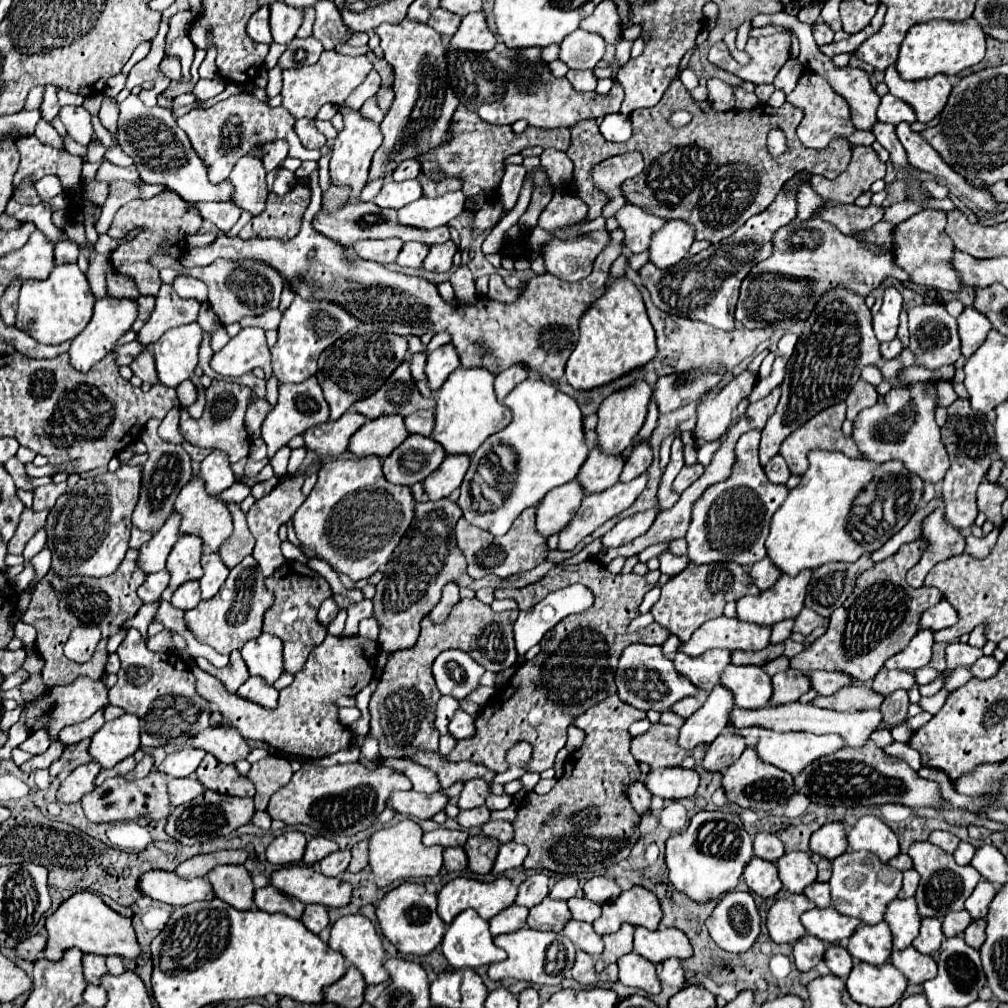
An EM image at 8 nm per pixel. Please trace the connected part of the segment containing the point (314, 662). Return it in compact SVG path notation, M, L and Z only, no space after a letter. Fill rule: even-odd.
M328 635L322 645L312 649L304 669L296 673L292 685L280 691L278 709L272 711L248 699L230 695L216 677L198 669L198 665L192 667L192 673L196 677L198 693L206 701L210 701L212 707L220 711L224 719L232 723L232 727L238 729L242 737L264 741L284 753L292 753L304 759L320 759L350 747L354 735L348 731L348 727L344 727L338 721L338 707L334 705L334 701L342 695L354 697L372 681L374 667L370 659L374 659L376 655L378 655L378 643L374 643L372 639L360 635L354 637Z

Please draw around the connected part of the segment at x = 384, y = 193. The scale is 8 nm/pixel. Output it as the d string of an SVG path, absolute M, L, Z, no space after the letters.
M408 179L402 183L388 181L382 187L382 191L376 195L374 203L378 207L386 207L386 209L402 209L404 205L408 205L420 197L422 197L422 187L420 187L418 179Z

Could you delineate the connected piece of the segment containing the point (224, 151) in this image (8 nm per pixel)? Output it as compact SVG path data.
M248 93L232 95L226 101L212 105L210 109L194 109L194 111L178 117L178 125L186 131L196 155L206 163L208 179L214 185L228 179L228 173L232 171L232 167L236 165L236 161L240 157L254 155L254 157L262 159L262 147L276 139L290 141L290 155L298 157L301 161L318 161L330 149L329 142L320 149L304 149L292 127L294 117L284 107L270 107Z

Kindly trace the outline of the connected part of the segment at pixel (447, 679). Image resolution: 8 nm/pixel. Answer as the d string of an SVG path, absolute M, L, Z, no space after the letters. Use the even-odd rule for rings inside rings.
M454 649L442 651L436 657L432 665L432 675L442 695L450 695L460 701L478 687L484 669L468 653Z

